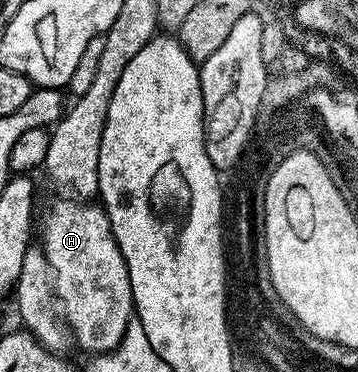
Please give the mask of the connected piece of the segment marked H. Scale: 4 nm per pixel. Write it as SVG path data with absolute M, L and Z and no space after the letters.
M70 196L55 197L55 202L42 218L40 245L50 265L52 290L60 303L60 314L72 331L72 338L91 355L107 354L122 343L124 332L131 318L135 317L132 280L128 276L128 264L114 239L112 224L105 210L98 204L87 204Z

